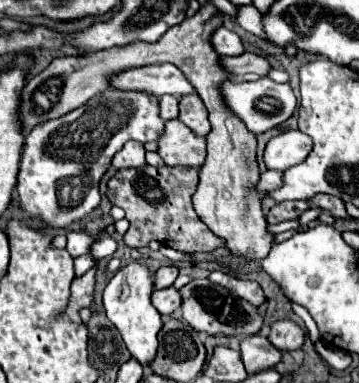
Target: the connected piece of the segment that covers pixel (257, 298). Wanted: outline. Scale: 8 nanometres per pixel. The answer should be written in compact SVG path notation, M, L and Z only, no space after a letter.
M214 270L210 274L210 280L216 282L216 284L220 284L220 286L224 286L226 290L232 290L234 294L238 294L244 300L248 300L254 306L262 306L266 302L266 296L264 296L262 288L256 282L252 282L252 280L234 278L234 276L230 276L230 274L222 272L222 270Z

